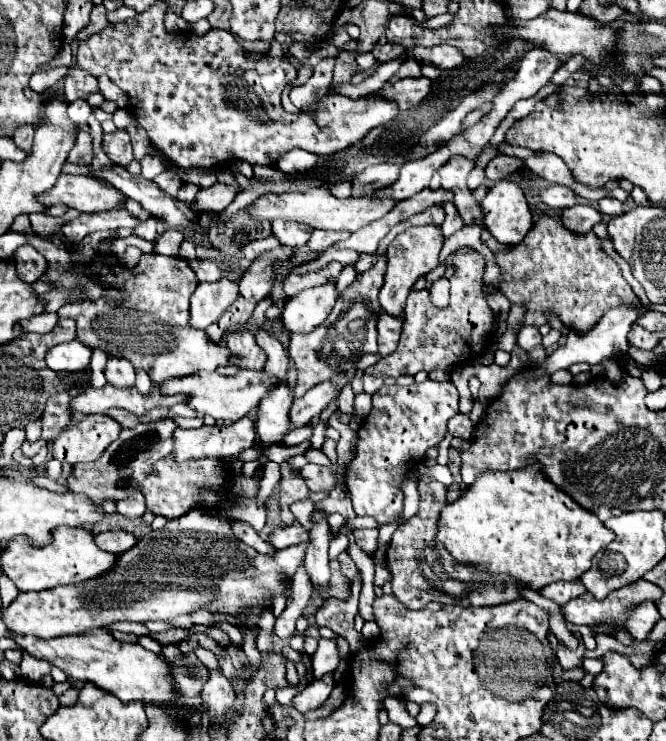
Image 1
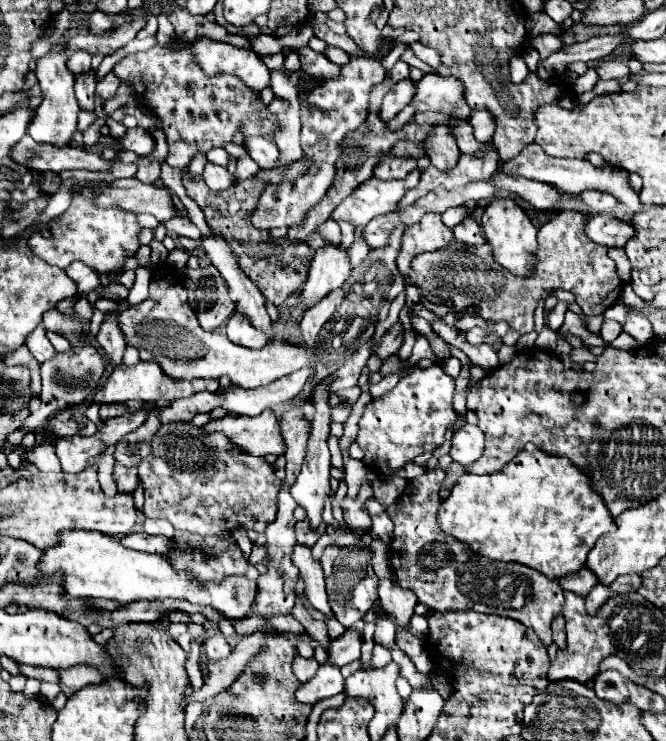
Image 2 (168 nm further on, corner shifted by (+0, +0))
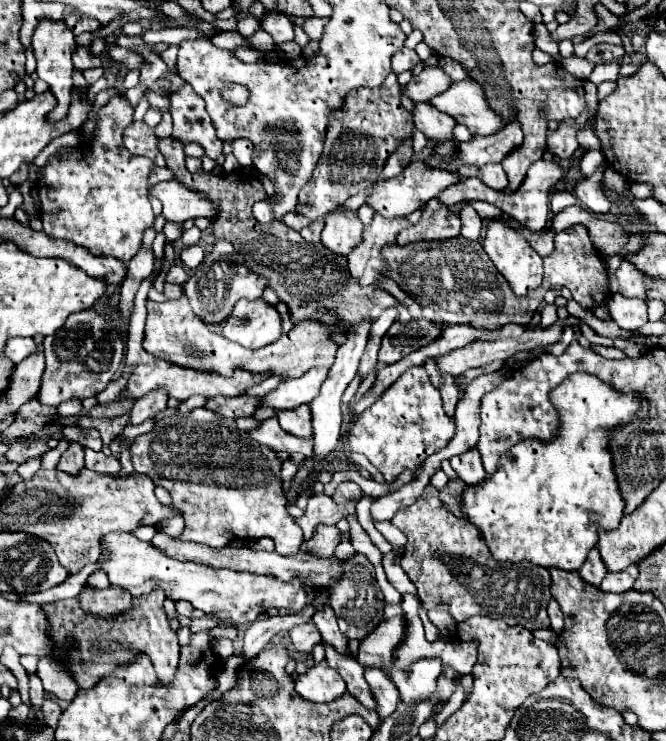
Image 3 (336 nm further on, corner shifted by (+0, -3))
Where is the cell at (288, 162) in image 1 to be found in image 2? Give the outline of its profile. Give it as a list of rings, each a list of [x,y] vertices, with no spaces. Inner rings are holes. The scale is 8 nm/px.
[[[248,136],[244,142],[250,158],[260,166],[260,168],[272,168],[280,156],[280,150],[274,142],[264,140],[262,136]]]

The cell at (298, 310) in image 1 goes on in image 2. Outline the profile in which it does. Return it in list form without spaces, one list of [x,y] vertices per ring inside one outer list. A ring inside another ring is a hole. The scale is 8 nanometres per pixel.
[[[326,242],[324,248],[320,248],[312,260],[308,282],[302,286],[302,292],[298,294],[300,302],[308,306],[314,306],[320,302],[330,290],[340,288],[344,280],[352,274],[352,264],[346,250],[340,250],[340,246]]]

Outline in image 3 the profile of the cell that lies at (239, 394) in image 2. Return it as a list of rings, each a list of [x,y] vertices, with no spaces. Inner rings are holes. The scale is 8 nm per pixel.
[[[314,367],[298,379],[282,381],[274,391],[270,391],[268,395],[262,397],[260,407],[284,411],[284,409],[296,409],[298,405],[310,403],[312,395],[316,395],[316,391],[320,391],[320,383],[324,381],[326,373],[328,373],[326,367]]]

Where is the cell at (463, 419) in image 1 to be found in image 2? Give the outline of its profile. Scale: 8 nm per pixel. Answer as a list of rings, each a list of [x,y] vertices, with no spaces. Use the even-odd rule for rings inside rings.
[[[466,424],[454,432],[452,450],[450,450],[454,462],[466,468],[468,464],[474,464],[482,456],[482,450],[484,450],[484,434],[480,432],[478,426]]]

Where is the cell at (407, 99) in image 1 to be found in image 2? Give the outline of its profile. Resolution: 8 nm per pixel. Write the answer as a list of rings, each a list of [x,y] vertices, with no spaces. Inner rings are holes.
[[[424,76],[420,82],[416,82],[416,96],[412,100],[412,106],[416,110],[444,112],[446,116],[462,122],[468,122],[472,116],[472,108],[464,100],[464,84],[460,84],[454,76]]]

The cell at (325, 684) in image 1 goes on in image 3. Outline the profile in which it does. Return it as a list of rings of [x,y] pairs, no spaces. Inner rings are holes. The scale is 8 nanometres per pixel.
[[[322,661],[296,677],[296,691],[306,701],[328,703],[346,691],[346,683],[338,671]]]

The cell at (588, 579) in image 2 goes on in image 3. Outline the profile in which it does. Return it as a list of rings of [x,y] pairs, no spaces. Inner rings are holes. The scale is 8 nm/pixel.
[[[596,547],[588,553],[588,559],[586,559],[584,567],[580,567],[580,571],[578,571],[578,573],[580,573],[582,581],[586,581],[586,583],[590,583],[590,585],[594,585],[594,587],[598,587],[598,585],[600,585],[600,581],[606,577],[604,563],[602,563],[600,553],[596,551]]]

